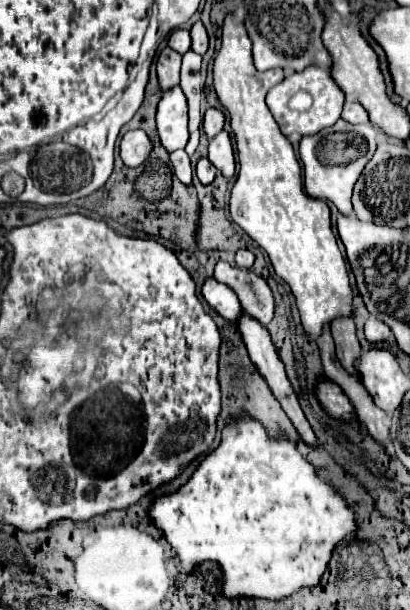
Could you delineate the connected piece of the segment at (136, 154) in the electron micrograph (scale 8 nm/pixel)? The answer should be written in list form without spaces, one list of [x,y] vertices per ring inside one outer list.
[[[128,131],[120,141],[120,157],[128,167],[138,167],[146,161],[152,143],[144,131]]]

